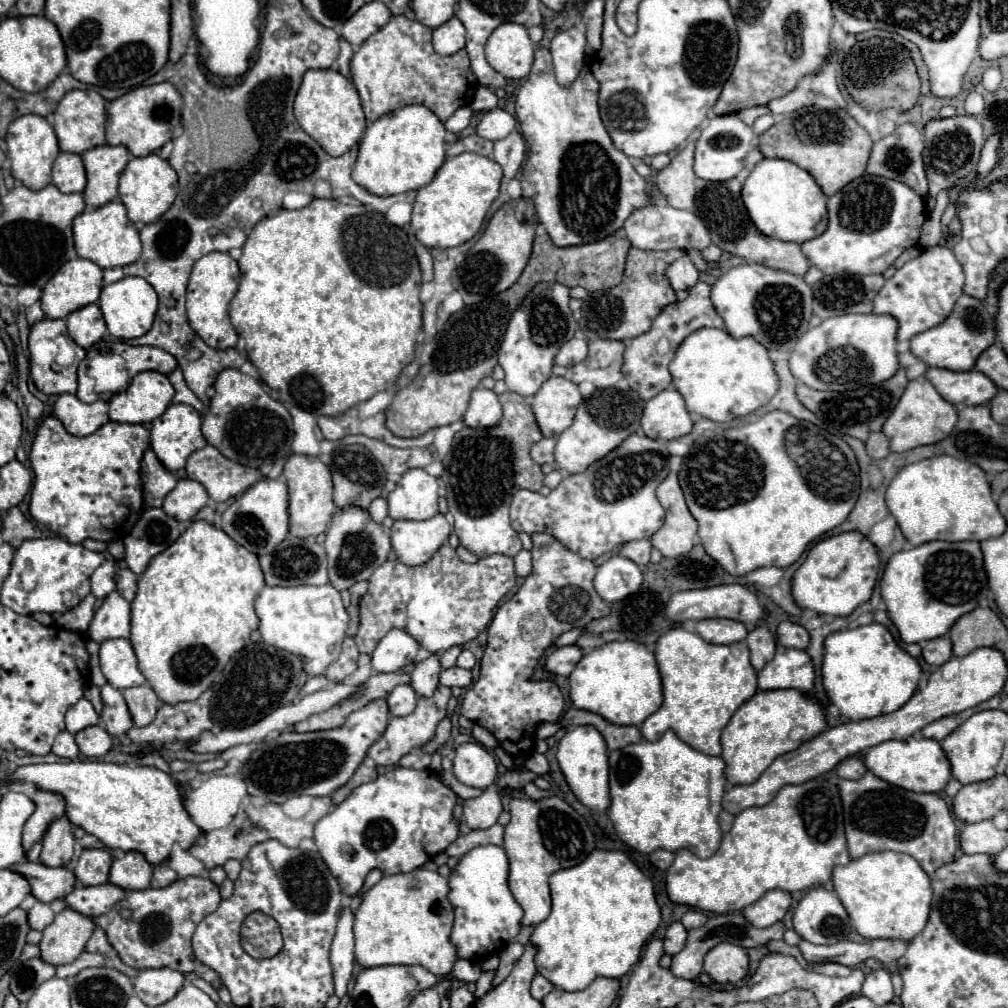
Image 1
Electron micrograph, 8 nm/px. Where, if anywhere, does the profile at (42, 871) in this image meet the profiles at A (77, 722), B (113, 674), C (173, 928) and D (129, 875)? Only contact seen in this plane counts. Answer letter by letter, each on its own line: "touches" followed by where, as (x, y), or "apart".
A: apart
B: apart
C: touches (68, 893)
D: apart

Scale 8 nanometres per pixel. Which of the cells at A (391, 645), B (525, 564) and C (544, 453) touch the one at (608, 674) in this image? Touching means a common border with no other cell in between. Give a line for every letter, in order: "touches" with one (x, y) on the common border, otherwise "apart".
A: apart
B: apart
C: apart

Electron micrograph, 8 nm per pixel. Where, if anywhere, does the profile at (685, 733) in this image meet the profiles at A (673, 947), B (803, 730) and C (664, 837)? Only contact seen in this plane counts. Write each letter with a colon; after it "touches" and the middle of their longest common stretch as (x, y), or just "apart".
A: apart
B: touches (729, 720)
C: touches (684, 742)

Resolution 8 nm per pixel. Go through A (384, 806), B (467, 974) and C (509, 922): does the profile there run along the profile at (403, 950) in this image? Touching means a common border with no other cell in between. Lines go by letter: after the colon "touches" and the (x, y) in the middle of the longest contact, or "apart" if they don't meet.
A: touches (405, 872)
B: touches (452, 967)
C: touches (453, 919)

